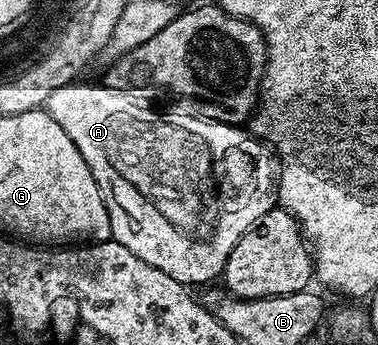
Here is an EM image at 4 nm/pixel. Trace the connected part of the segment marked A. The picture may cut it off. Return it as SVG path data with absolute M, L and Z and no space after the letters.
M82 80L77 84L56 88L56 92L48 96L44 109L52 116L52 120L56 120L56 124L60 124L60 128L64 128L64 132L68 132L68 140L72 140L76 148L80 148L80 156L84 156L84 164L88 164L100 188L102 198L106 201L113 241L124 244L128 252L136 252L136 256L152 264L152 268L160 268L160 272L168 272L168 276L172 276L172 280L177 282L193 284L193 282L210 282L213 278L215 281L221 275L232 248L236 248L236 240L240 240L240 236L244 236L244 232L248 232L248 228L253 222L260 220L264 212L272 209L272 203L276 198L276 175L280 170L279 163L272 157L271 151L242 126L230 126L226 122L211 122L185 112L161 114L150 106L141 106L140 103L133 102L130 97L127 91L117 90L105 84L89 86L86 80Z

